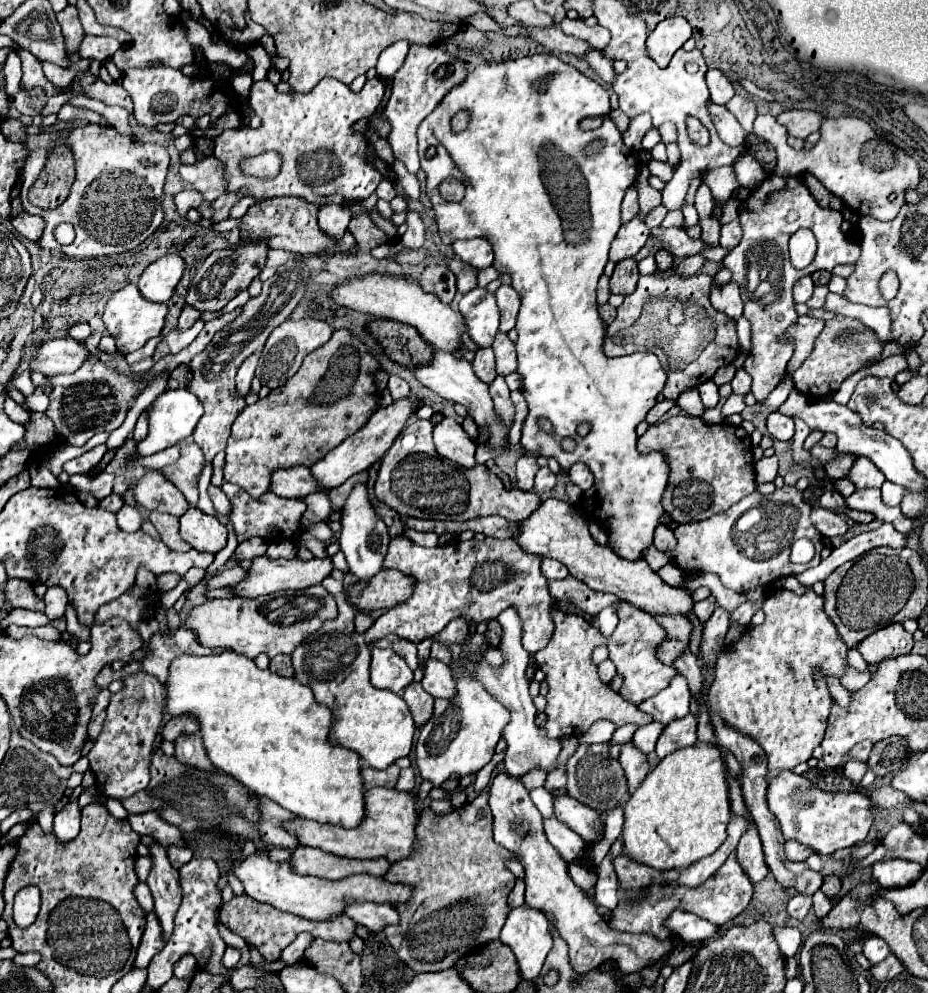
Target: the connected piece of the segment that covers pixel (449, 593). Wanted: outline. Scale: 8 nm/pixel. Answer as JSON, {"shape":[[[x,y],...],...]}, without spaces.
{"shape":[[[393,536],[383,566],[413,576],[415,592],[409,602],[395,606],[379,616],[365,632],[365,642],[371,644],[373,640],[395,634],[419,644],[425,638],[433,638],[449,624],[449,620],[457,616],[463,616],[467,622],[475,624],[489,622],[491,618],[497,618],[497,614],[507,606],[515,606],[523,620],[525,650],[535,654],[547,646],[553,634],[547,610],[555,606],[547,594],[547,580],[539,570],[539,562],[541,558],[537,554],[523,554],[513,538],[499,540],[487,536],[481,542],[473,538],[469,542],[425,548],[405,536]]]}

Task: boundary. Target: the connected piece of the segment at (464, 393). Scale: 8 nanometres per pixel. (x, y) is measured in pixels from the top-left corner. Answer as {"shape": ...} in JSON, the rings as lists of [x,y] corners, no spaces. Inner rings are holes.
{"shape":[[[437,350],[435,356],[433,356],[433,364],[429,364],[429,366],[417,366],[415,368],[415,376],[419,378],[419,382],[423,386],[431,388],[439,396],[463,404],[467,408],[467,412],[473,416],[479,432],[487,432],[489,434],[489,438],[487,438],[487,446],[489,448],[507,448],[509,446],[507,426],[501,420],[501,416],[497,414],[497,410],[495,410],[493,398],[489,394],[489,386],[475,376],[473,366],[467,360],[463,360],[463,358],[457,360],[457,358],[453,358],[453,354],[449,354],[445,350]]]}

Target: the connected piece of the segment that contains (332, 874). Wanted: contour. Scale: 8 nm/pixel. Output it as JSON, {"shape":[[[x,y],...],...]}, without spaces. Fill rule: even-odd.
{"shape":[[[309,846],[295,848],[289,858],[289,864],[295,874],[319,876],[327,880],[341,880],[353,874],[363,874],[363,872],[371,876],[385,876],[385,872],[391,866],[385,858],[351,860],[351,858],[335,856],[335,854],[323,852],[319,848],[309,848]]]}

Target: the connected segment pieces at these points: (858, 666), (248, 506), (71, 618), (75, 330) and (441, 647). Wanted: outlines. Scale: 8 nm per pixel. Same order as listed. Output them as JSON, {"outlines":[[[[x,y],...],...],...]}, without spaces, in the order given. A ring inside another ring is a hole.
{"outlines":[[[[851,648],[851,650],[847,652],[847,660],[851,662],[851,666],[853,666],[855,670],[867,672],[867,662],[863,662],[863,656],[857,652],[857,648]]],[[[223,482],[221,488],[223,488],[223,492],[229,496],[229,500],[233,504],[233,514],[231,514],[229,520],[231,520],[233,528],[235,528],[235,534],[237,534],[239,542],[249,540],[253,536],[259,536],[263,540],[281,540],[281,538],[283,540],[295,540],[297,534],[301,532],[301,516],[307,510],[307,504],[303,500],[281,498],[281,496],[275,496],[273,492],[265,494],[259,500],[255,500],[241,486],[229,484],[229,482]]],[[[71,604],[67,605],[65,618],[67,621],[67,631],[82,641],[90,641],[90,627],[81,625],[78,622],[76,611]]],[[[77,324],[77,326],[73,326],[73,328],[69,330],[69,338],[75,338],[75,340],[79,340],[79,342],[87,340],[89,336],[91,336],[89,324]]],[[[433,640],[431,656],[433,656],[433,658],[437,658],[437,660],[441,660],[441,662],[445,662],[445,664],[449,664],[449,662],[451,662],[451,652],[449,652],[449,650],[447,650],[447,646],[445,646],[443,642],[439,642],[439,640]]]]}

